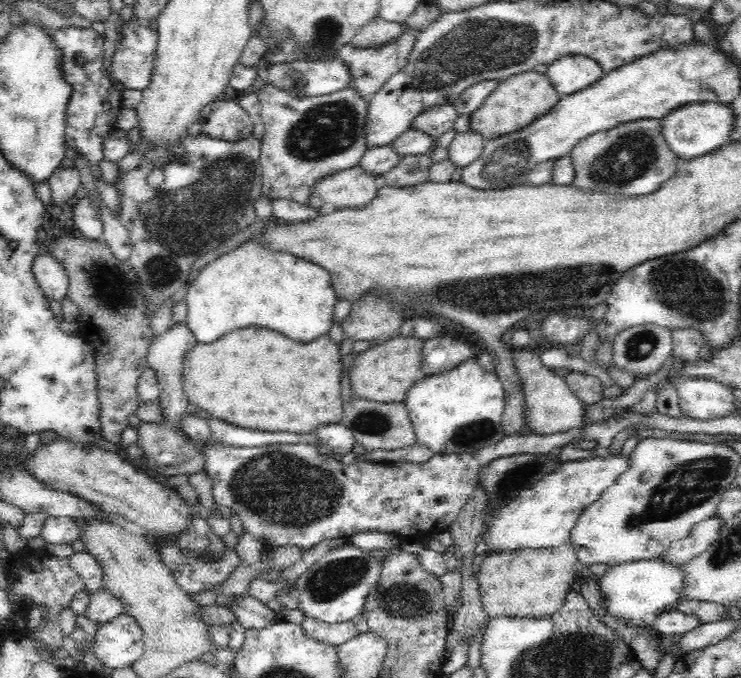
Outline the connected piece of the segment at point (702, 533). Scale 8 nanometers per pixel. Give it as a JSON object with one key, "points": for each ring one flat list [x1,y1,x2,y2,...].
{"points":[[717,514,694,524,688,536,672,543,666,552,661,554,661,560,683,567,692,557,704,552,710,543,718,536,722,520]]}

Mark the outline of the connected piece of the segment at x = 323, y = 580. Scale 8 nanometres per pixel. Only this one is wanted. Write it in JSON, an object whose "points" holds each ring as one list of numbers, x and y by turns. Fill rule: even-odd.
{"points":[[344,544,340,548,328,551,295,580,298,609,305,617,315,618,326,624,336,624,356,618,363,613,365,596,377,586,381,566,382,561,365,555,354,545]]}

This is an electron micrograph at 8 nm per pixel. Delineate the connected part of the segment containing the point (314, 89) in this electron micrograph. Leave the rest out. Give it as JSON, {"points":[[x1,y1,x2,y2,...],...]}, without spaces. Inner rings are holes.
{"points":[[339,57,330,60,296,60,267,65,267,82,286,89,292,96,324,96,338,92,351,84,351,69]]}

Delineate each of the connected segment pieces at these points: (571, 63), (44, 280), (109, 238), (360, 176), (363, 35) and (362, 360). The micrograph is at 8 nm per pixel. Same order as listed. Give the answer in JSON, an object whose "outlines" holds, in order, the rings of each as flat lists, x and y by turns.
{"outlines":[[[581,54,560,56,547,67,545,74,561,97,582,90,605,75,595,60]],[[40,252,32,263,32,272,48,300,61,302,67,296,69,278,55,257]],[[102,204,99,215,103,222,102,238,112,248,113,255,118,260,129,260,132,245,128,229,124,226,124,223,120,218,113,217,105,204]],[[359,165,325,176,314,186,308,204,320,211,361,207,375,198,382,178,364,172]],[[379,14,376,18,364,24,352,40,352,46,356,48,376,48,382,44,390,44,396,36,402,36,403,25,384,20]],[[397,336,380,342,350,359,350,385,354,397,376,403,402,403,408,390,423,380,422,350,425,340]]]}

